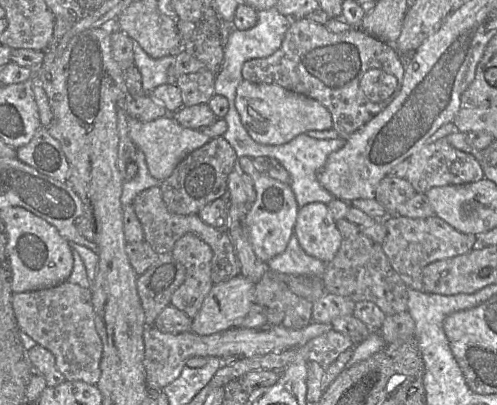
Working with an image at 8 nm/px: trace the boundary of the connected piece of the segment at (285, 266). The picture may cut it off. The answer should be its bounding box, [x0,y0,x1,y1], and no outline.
[268,234,326,277]

